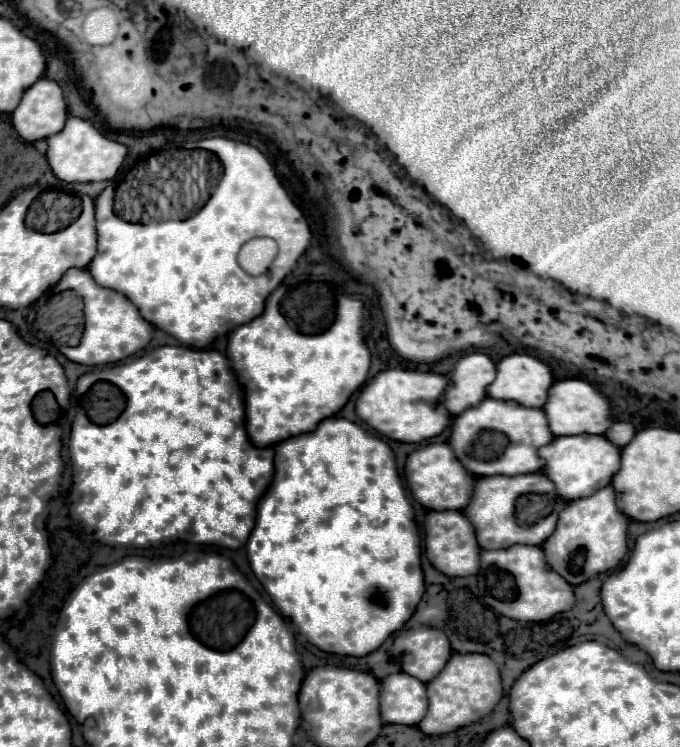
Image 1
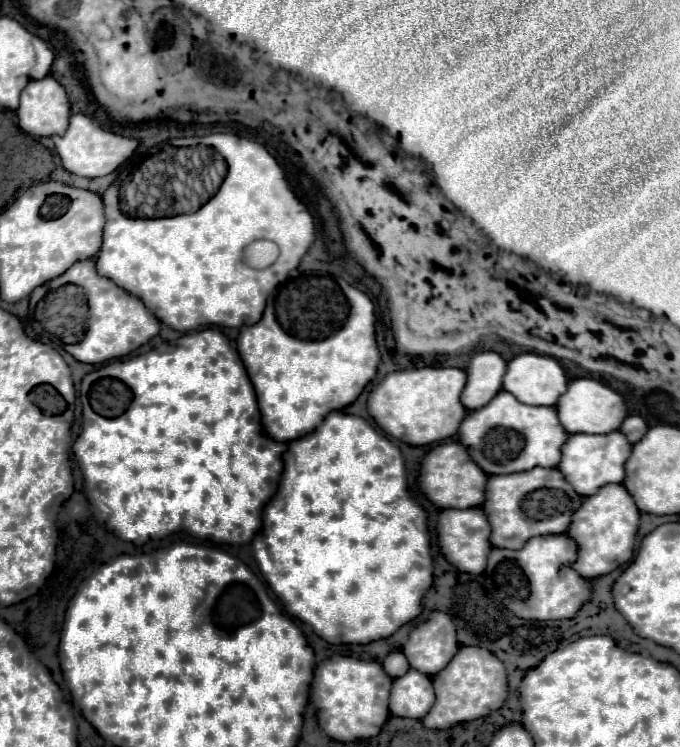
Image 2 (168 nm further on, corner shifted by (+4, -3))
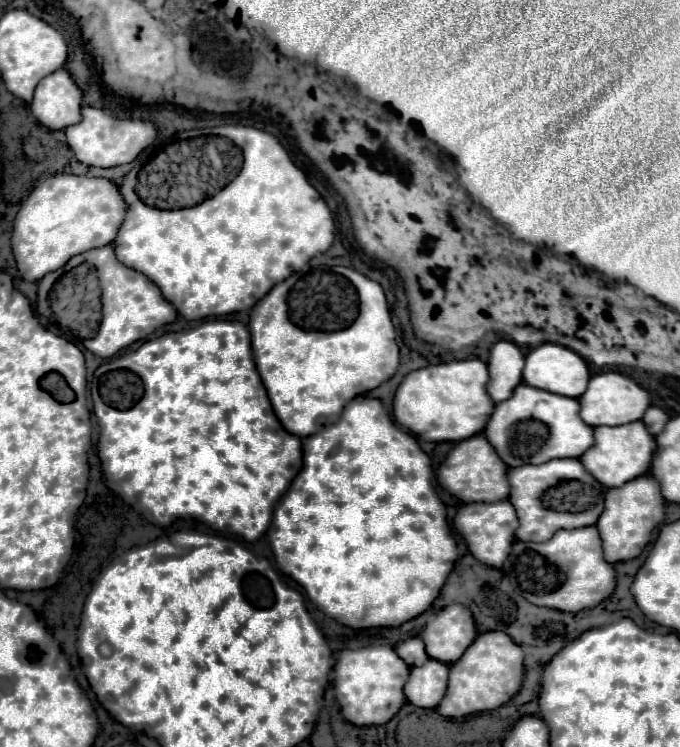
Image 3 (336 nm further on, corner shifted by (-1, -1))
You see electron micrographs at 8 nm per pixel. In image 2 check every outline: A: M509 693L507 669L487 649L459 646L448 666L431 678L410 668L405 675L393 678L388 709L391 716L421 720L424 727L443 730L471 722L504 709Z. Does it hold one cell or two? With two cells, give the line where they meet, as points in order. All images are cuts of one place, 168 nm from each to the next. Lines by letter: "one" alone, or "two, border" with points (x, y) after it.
A: two, border (431, 678), (434, 702), (427, 713), (420, 719)

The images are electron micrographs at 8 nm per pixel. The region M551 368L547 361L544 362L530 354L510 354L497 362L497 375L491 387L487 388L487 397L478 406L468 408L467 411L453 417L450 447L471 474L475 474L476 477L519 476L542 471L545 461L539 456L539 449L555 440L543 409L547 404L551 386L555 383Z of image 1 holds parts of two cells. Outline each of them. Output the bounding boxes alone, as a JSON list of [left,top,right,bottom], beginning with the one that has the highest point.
[[487,354,555,408],[450,396,555,477]]

